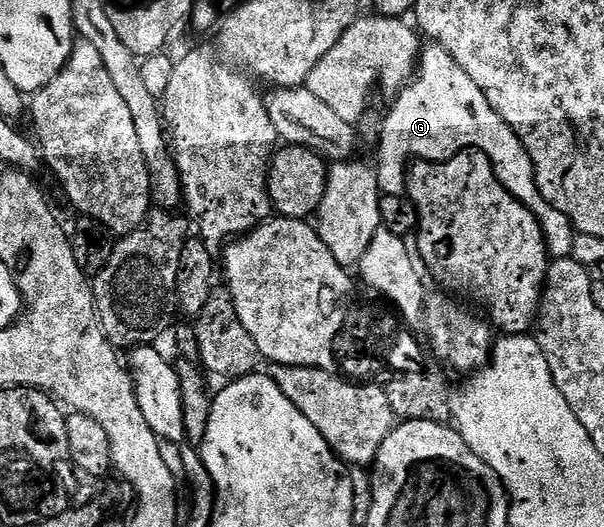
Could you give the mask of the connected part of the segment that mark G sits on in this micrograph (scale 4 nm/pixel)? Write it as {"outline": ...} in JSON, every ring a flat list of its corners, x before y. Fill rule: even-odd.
{"outline":[[430,44,421,51,417,60,417,67,412,77,400,90,398,90,394,103,390,106,390,111,386,114,386,119,382,122,382,135,378,138,378,189,383,195,402,196,406,194,406,176,404,171,407,169,410,156,423,154,429,158,442,158,448,148,454,151,454,146,465,143,472,145,479,153,489,158,493,166,497,180,518,202,522,202,532,211,534,218,541,225,542,234,545,236,547,253,553,258,568,258,572,255,573,240,576,231,563,213,558,209,552,208,542,193,539,192,535,184,534,165,531,157,528,156,522,141,515,136,509,126,503,124,494,109,486,103,486,97,477,84,470,79,468,72,456,64,456,60,443,46]]}

